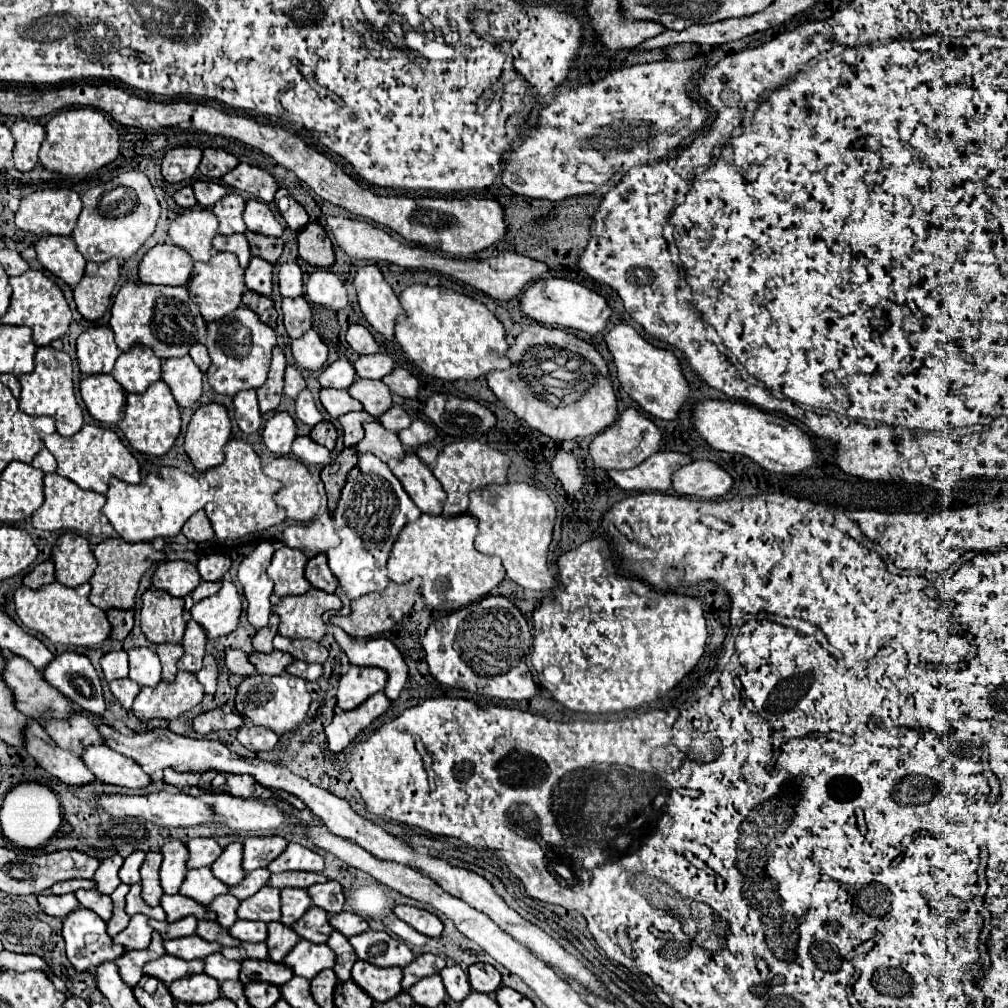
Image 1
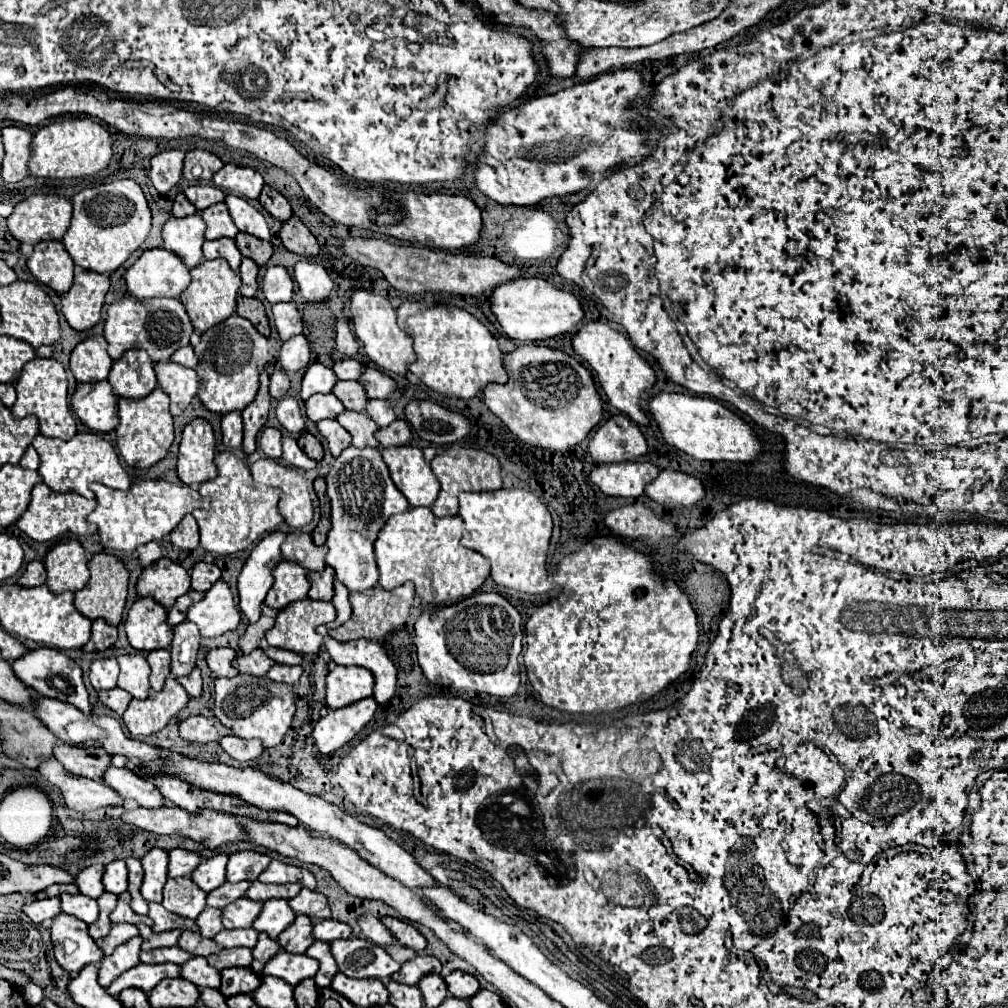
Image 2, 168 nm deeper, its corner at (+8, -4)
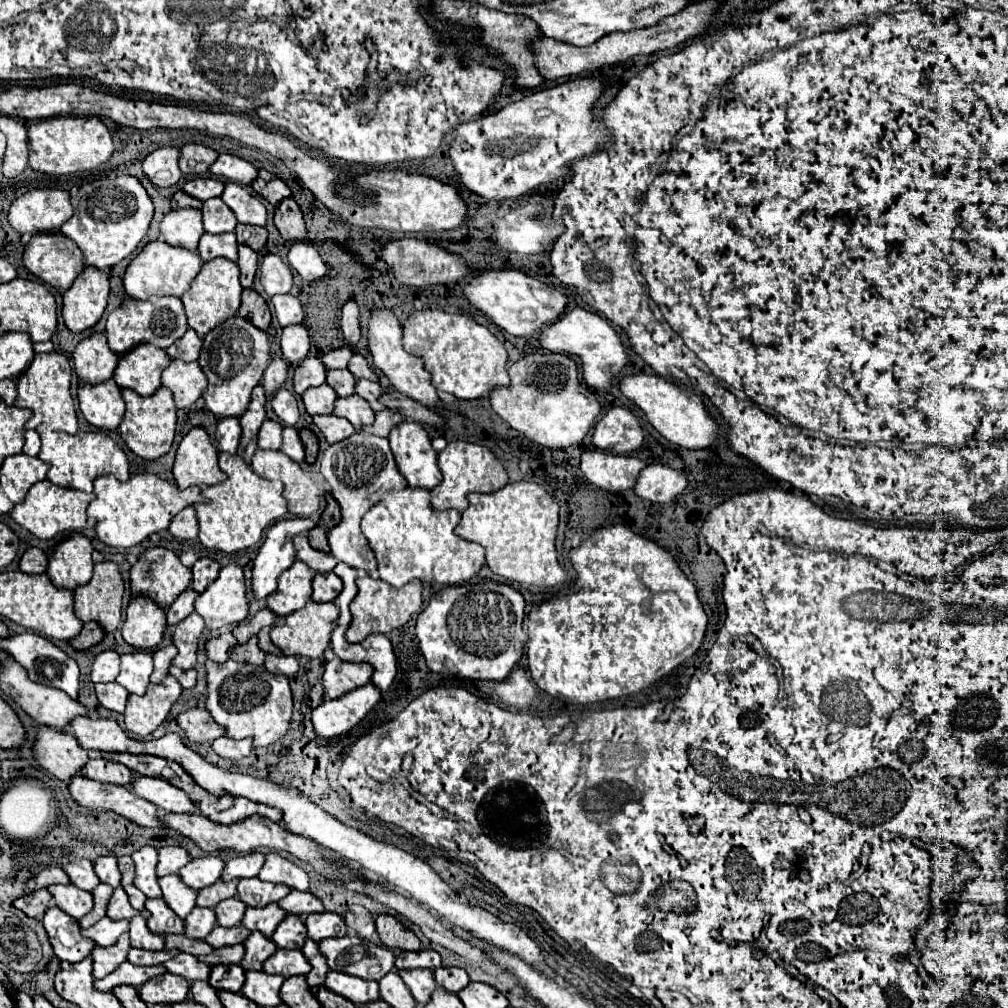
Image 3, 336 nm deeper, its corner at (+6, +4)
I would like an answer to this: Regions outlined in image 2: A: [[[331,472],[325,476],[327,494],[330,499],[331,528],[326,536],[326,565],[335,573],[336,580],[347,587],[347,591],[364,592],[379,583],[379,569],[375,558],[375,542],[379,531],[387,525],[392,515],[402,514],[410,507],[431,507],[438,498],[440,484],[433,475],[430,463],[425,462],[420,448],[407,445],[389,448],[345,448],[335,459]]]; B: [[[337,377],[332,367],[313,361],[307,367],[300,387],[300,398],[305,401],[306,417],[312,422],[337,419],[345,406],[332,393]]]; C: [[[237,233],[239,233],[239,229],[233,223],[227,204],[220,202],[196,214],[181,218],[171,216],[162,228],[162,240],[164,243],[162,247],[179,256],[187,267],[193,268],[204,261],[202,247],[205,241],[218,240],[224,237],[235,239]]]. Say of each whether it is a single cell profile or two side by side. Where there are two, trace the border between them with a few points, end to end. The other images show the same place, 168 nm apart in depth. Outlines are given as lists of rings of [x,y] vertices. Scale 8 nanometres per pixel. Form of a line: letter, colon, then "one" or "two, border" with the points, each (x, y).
A: two, border (380, 449), (379, 451), (388, 469), (390, 479), (410, 506)
B: two, border (331, 393), (313, 393), (304, 400)
C: two, border (201, 212), (202, 220), (205, 224), (204, 238), (206, 240)

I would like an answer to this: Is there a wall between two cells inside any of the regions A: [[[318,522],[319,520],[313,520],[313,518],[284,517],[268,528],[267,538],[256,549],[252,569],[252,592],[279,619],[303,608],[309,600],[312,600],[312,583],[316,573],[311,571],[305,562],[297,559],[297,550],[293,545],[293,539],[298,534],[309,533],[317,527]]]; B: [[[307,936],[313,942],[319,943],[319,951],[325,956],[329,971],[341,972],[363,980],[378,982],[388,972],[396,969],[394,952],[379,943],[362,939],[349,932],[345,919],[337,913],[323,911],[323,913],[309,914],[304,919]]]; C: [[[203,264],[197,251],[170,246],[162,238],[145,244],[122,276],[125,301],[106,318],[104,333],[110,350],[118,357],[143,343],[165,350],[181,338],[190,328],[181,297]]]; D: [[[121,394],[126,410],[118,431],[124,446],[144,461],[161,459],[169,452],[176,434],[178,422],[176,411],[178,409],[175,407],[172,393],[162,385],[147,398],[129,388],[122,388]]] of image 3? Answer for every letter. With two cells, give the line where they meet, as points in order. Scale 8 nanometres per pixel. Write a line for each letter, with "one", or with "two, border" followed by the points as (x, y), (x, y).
A: two, border (297, 559), (278, 577), (276, 587), (264, 602)
B: two, border (350, 933), (338, 937), (327, 937), (319, 943)
C: two, border (126, 297), (144, 300), (158, 295), (174, 295), (180, 298)
D: one

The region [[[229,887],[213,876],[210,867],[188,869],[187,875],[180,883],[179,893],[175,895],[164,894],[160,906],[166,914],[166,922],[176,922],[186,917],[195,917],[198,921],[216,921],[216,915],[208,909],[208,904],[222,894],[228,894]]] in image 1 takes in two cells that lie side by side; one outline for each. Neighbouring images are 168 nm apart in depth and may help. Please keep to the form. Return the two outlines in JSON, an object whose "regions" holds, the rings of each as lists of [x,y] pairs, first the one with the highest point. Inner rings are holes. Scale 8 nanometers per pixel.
{"regions":[[[[210,867],[188,869],[180,883],[179,893],[187,899],[208,907],[208,904],[222,894],[228,894],[229,887],[213,876]]],[[[164,894],[160,906],[166,914],[166,922],[176,922],[186,917],[195,917],[198,921],[216,921],[216,915],[208,907],[199,905],[181,894]]]]}

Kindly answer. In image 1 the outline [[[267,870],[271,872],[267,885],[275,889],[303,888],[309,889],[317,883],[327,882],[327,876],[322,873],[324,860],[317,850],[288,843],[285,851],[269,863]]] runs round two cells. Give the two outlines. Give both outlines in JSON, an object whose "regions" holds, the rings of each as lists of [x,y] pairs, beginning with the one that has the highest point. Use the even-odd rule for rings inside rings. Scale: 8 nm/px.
{"regions":[[[[288,843],[285,851],[269,863],[267,870],[271,873],[287,871],[322,873],[324,860],[317,850],[305,848],[297,843]]],[[[287,871],[282,873],[271,873],[266,886],[279,890],[283,890],[283,888],[309,889],[313,884],[324,883],[327,881],[327,876],[323,873]]]]}

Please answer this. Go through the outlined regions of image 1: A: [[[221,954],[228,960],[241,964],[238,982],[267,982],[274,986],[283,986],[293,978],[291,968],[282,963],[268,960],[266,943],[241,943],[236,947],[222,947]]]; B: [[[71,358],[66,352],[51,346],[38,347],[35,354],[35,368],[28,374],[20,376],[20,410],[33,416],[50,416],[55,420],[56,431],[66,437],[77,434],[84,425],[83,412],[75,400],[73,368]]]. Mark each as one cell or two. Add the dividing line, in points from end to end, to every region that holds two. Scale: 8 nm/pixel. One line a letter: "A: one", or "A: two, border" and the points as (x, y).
A: two, border (267, 959), (246, 958), (240, 963)
B: one

